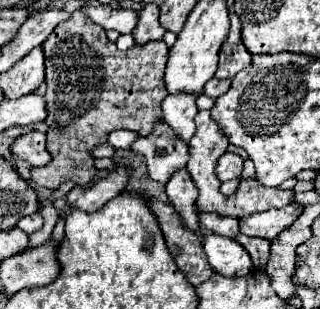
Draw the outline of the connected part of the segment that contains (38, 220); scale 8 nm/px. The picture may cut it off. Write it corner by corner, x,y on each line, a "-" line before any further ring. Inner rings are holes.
35,212
35,214
27,216
27,218
21,218
19,224
17,224
17,228
21,228
25,234
33,234
33,232
37,232
41,226
43,226
43,216
41,216
41,212

